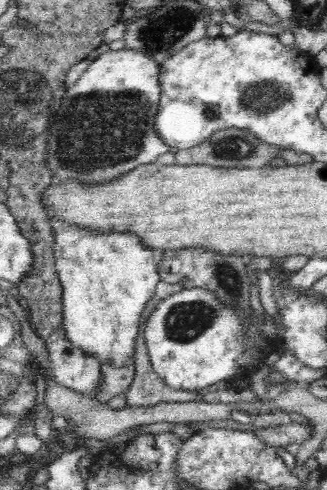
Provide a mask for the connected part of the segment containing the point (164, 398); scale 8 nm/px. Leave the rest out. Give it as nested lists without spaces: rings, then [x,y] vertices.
[[[156,295],[147,301],[144,306],[139,321],[138,335],[135,339],[135,346],[132,355],[135,356],[136,375],[133,384],[125,393],[126,405],[128,407],[152,407],[160,402],[186,402],[200,400],[202,395],[193,391],[178,391],[172,389],[154,371],[144,331],[146,331],[146,321],[156,309],[156,305],[161,301]]]

